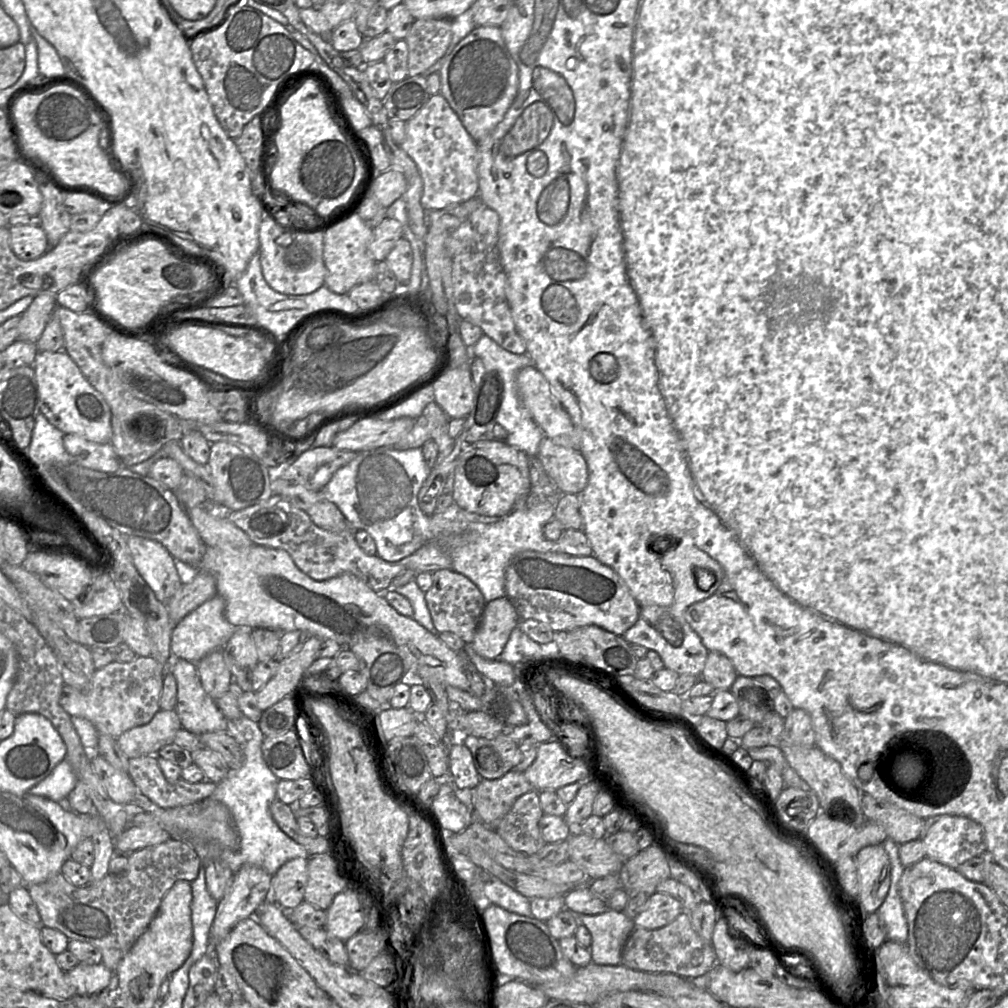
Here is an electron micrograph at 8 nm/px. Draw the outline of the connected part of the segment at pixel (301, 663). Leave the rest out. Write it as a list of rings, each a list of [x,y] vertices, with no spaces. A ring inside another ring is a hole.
[[[310,636],[298,652],[279,661],[276,674],[256,692],[257,706],[261,711],[297,691],[297,685],[305,676],[306,670],[317,659],[321,643],[317,637]]]

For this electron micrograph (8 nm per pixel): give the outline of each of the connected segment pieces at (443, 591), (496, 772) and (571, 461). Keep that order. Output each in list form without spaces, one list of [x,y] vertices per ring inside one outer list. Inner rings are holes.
[[[452,569],[437,570],[431,575],[432,585],[424,594],[435,628],[440,633],[452,632],[471,644],[486,605],[482,593],[470,579]]]
[[[460,738],[471,752],[481,780],[494,780],[513,770],[521,761],[519,745],[510,739]]]
[[[544,436],[538,456],[560,493],[579,494],[588,483],[588,466],[580,451],[555,444]]]

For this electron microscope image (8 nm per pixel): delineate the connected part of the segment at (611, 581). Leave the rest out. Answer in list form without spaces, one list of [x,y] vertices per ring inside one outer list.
[[[523,551],[515,555],[506,568],[505,592],[520,620],[540,621],[554,632],[569,632],[580,627],[596,625],[623,636],[637,622],[640,614],[640,606],[626,584],[612,568],[599,562],[595,556],[574,557],[560,552]]]

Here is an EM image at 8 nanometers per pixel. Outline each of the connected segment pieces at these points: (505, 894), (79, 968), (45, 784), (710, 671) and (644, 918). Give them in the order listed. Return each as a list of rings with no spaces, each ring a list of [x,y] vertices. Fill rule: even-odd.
[[[490,878],[480,892],[483,893],[490,904],[499,906],[512,913],[532,917],[530,899],[497,878]]]
[[[78,963],[66,972],[67,982],[75,989],[77,995],[95,995],[104,991],[110,983],[113,972],[103,963],[87,965]]]
[[[65,758],[55,766],[46,778],[32,787],[28,793],[45,797],[54,802],[61,802],[72,792],[76,782],[77,776]]]
[[[709,651],[700,679],[710,684],[714,691],[730,690],[738,674],[724,654]]]
[[[655,892],[650,895],[647,908],[634,920],[635,928],[655,930],[673,922],[684,909],[674,897]]]

